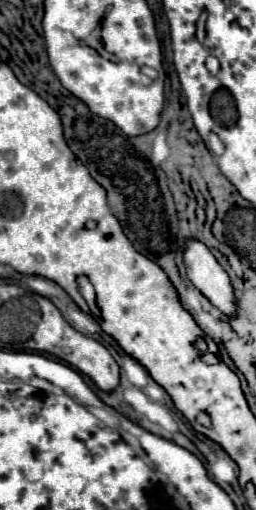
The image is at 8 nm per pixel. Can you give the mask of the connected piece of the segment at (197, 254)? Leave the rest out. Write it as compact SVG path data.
M187 239L187 249L183 255L185 271L189 281L227 317L235 317L235 289L229 281L225 269L217 263L211 251L195 239Z

